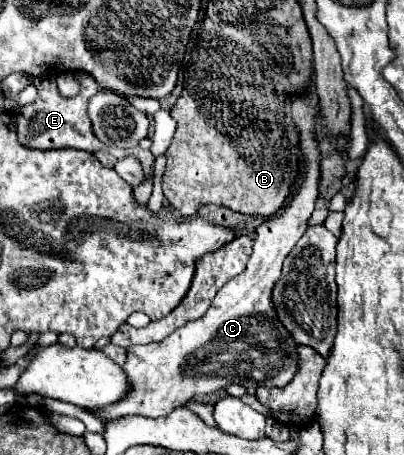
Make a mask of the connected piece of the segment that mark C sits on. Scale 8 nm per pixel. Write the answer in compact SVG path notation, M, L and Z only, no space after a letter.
M312 90L304 96L294 98L292 118L296 122L296 128L300 130L300 148L306 158L306 180L282 212L258 226L254 252L248 260L246 270L218 290L210 310L202 318L178 328L162 342L130 348L128 362L122 368L130 376L134 392L130 392L128 400L124 400L122 404L106 408L106 412L92 412L94 416L102 418L140 414L146 418L164 418L176 408L186 406L196 396L224 392L230 384L240 384L244 388L286 386L298 374L296 344L292 340L282 342L284 328L272 302L272 290L280 278L284 258L306 232L306 222L314 212L314 204L318 200L320 152L314 138L316 102L318 96Z

